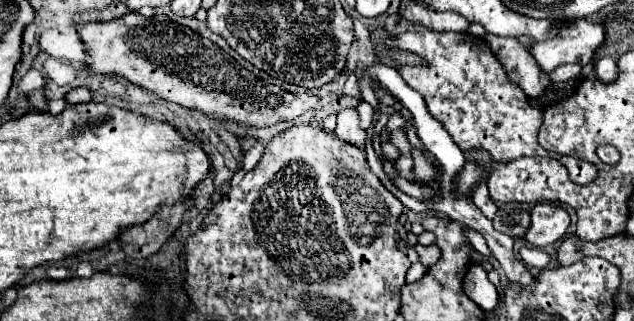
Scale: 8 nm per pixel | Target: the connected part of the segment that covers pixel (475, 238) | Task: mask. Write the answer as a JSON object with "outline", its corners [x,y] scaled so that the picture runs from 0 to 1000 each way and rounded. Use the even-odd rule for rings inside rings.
{"outline":[[[735,710],[732,729],[740,741],[740,754],[746,760],[746,773],[749,773],[756,791],[762,791],[762,798],[768,798],[768,804],[778,798],[774,779],[768,773],[768,760],[765,760],[765,741],[762,741],[756,723],[749,723],[749,717],[743,710]]]}

